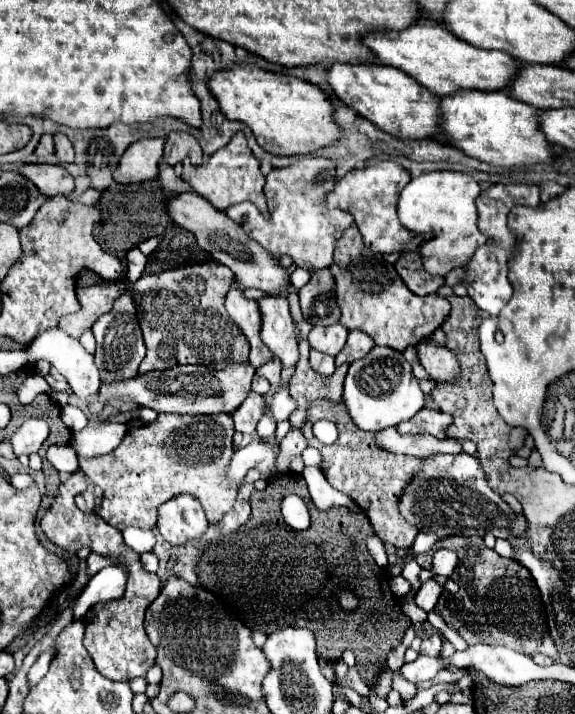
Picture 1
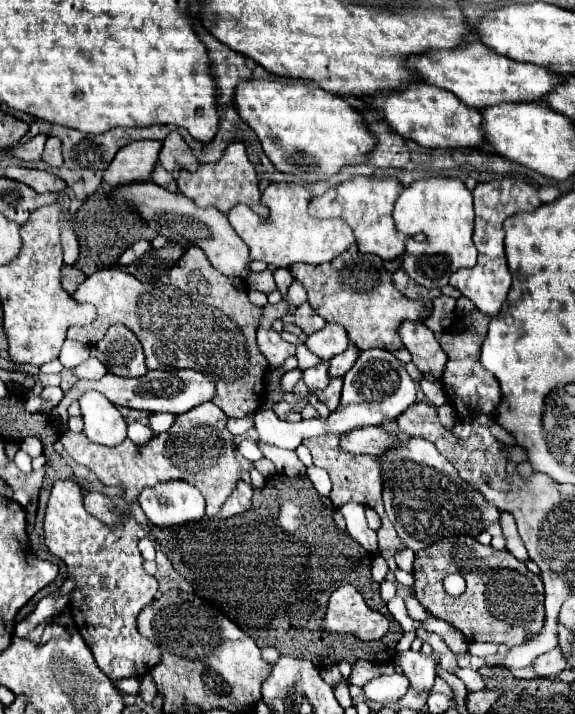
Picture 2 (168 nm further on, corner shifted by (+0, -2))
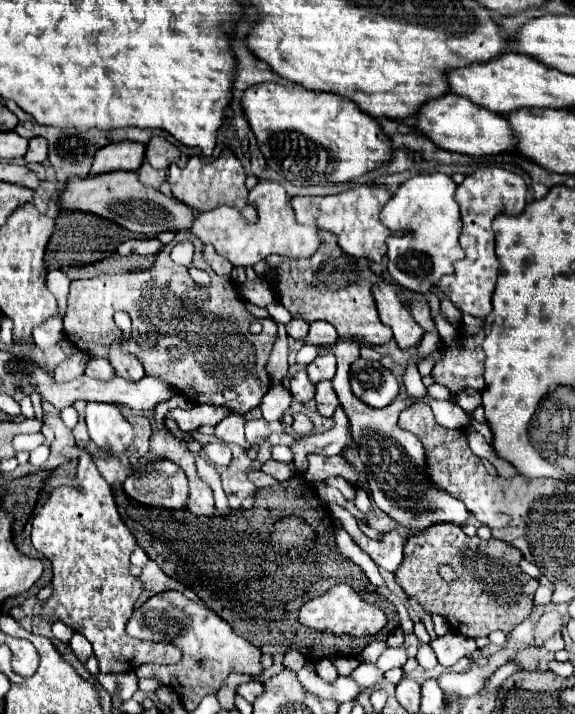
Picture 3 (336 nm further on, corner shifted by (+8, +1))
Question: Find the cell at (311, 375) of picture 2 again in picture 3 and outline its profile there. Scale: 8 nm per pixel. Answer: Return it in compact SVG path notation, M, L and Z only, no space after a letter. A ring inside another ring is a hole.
M300 369L292 379L290 379L290 389L296 401L300 403L308 403L310 399L314 399L314 391L316 387L308 381L308 373L306 369Z

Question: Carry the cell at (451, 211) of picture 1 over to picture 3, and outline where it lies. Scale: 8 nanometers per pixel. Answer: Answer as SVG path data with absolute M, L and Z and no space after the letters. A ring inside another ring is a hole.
M420 173L400 185L394 197L384 205L380 221L392 231L392 235L386 239L388 273L402 287L418 293L428 293L442 275L454 273L456 261L466 257L458 241L462 219L454 193L456 183L452 181L452 177L444 173Z

